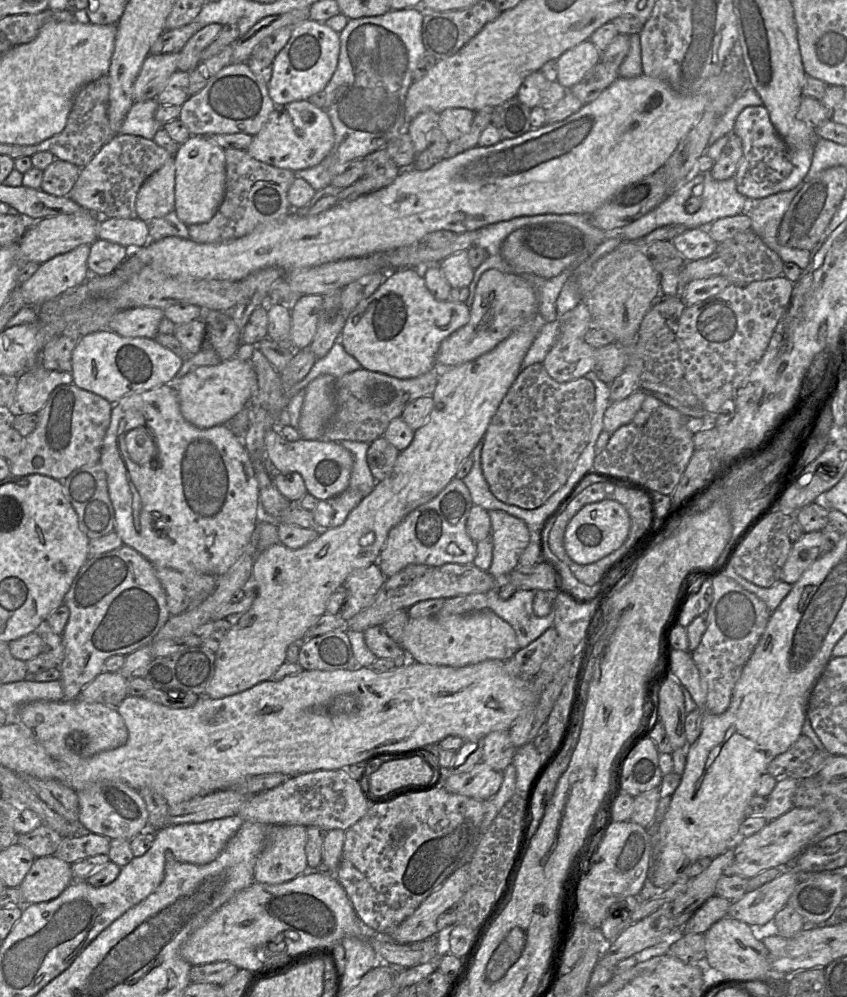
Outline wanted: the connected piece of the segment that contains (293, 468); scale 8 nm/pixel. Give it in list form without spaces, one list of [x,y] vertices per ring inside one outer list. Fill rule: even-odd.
[[[273,428],[266,432],[264,446],[265,455],[273,464],[275,472],[281,474],[299,473],[304,480],[307,492],[318,500],[333,498],[349,488],[353,468],[353,456],[349,450],[334,441],[304,439],[287,441],[278,433],[278,428]]]

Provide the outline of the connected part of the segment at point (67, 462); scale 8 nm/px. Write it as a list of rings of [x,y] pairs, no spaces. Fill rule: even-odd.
[[[73,383],[56,387],[45,406],[35,414],[37,426],[25,437],[25,447],[7,460],[10,476],[40,474],[64,481],[73,471],[98,463],[110,425],[112,407],[113,404],[104,398],[82,390]]]

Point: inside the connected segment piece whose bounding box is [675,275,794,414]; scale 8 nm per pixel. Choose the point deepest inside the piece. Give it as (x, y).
(721, 339)

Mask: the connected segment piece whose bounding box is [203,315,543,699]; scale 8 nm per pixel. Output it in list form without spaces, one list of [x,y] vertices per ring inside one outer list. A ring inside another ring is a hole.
[[[537,315],[525,322],[492,351],[473,361],[445,368],[438,374],[436,389],[432,395],[434,407],[427,421],[415,431],[411,444],[399,453],[392,472],[384,480],[377,482],[374,490],[350,512],[342,525],[321,530],[314,541],[302,548],[292,550],[277,543],[257,555],[252,569],[252,584],[256,589],[256,597],[249,611],[235,626],[226,631],[215,653],[214,676],[203,696],[219,699],[268,681],[286,662],[289,645],[302,642],[308,629],[326,614],[329,598],[337,589],[343,587],[348,575],[354,570],[377,563],[390,530],[410,512],[436,497],[456,477],[462,462],[484,438],[503,398],[522,371],[523,359],[542,324]]]

